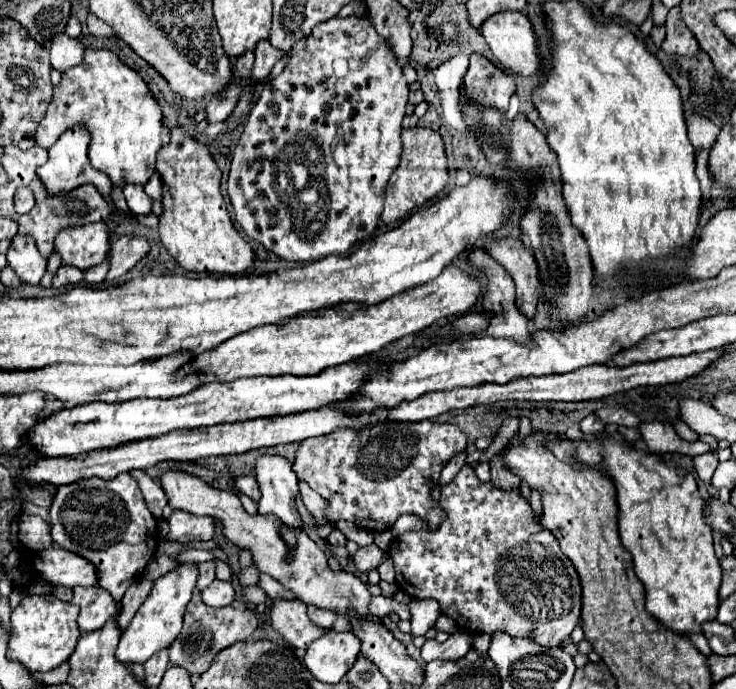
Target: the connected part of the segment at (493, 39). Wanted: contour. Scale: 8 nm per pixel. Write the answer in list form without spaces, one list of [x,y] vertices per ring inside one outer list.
[[[521,11],[495,13],[495,15],[491,15],[489,19],[483,21],[481,35],[485,37],[485,41],[491,47],[493,55],[497,57],[497,61],[505,69],[511,69],[511,71],[515,71],[519,75],[525,75],[525,77],[537,75],[537,71],[541,67],[539,55],[537,55],[537,37],[535,37],[535,33],[531,29],[531,23],[525,17],[525,13],[521,13]]]

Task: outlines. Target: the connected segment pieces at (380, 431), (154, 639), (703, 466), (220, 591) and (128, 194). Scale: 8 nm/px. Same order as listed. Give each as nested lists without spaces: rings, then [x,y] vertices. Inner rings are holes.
[[[389,421],[367,425],[363,429],[337,429],[329,435],[309,437],[299,445],[292,469],[299,481],[305,481],[327,501],[325,517],[331,525],[345,519],[369,531],[385,531],[393,527],[399,515],[413,513],[427,521],[429,531],[437,531],[447,519],[447,513],[433,501],[431,491],[439,485],[441,469],[453,455],[465,451],[465,447],[467,435],[457,425],[435,421]]]
[[[179,563],[173,571],[169,571],[167,575],[159,577],[153,583],[153,589],[149,593],[149,597],[145,599],[145,603],[137,609],[135,617],[131,619],[129,627],[123,631],[119,647],[115,651],[115,657],[121,663],[145,663],[145,659],[149,659],[155,651],[167,649],[173,639],[177,639],[181,625],[183,625],[183,613],[185,607],[193,595],[195,583],[197,583],[197,563]]]
[[[707,451],[707,453],[703,453],[703,455],[693,457],[693,463],[695,463],[695,471],[697,471],[699,479],[705,481],[705,483],[709,483],[711,477],[713,477],[713,473],[715,473],[715,469],[717,469],[719,459],[717,459],[717,453]]]
[[[215,579],[209,587],[205,587],[205,589],[201,591],[201,599],[203,599],[203,603],[209,605],[209,607],[225,607],[225,605],[233,603],[235,591],[233,591],[233,585],[231,585],[231,583]]]
[[[125,185],[123,187],[123,195],[125,195],[125,201],[127,201],[129,209],[135,215],[151,213],[151,199],[145,195],[141,185]]]

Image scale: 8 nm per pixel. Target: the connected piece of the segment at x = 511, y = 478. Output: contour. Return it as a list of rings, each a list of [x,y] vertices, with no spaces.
[[[495,455],[489,461],[489,465],[491,465],[491,481],[493,481],[493,485],[497,485],[501,489],[515,489],[515,491],[519,491],[519,483],[521,481],[517,479],[517,475],[513,475],[507,469],[507,465],[505,465],[501,455]]]

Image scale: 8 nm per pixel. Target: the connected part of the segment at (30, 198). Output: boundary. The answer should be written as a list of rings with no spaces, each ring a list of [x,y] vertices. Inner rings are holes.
[[[27,187],[17,189],[14,195],[14,207],[19,215],[27,214],[35,205],[35,197]]]

